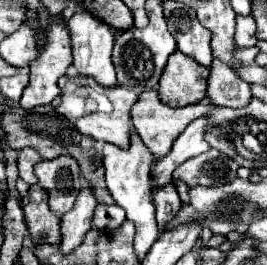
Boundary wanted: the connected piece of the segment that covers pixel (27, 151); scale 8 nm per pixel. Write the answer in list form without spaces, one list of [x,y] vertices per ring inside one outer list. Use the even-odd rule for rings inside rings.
[[[22,148],[22,150],[18,150],[18,158],[16,158],[18,172],[20,172],[20,178],[26,184],[36,184],[38,182],[36,176],[34,176],[34,172],[32,172],[32,168],[34,168],[34,164],[38,160],[40,160],[40,156],[38,156],[38,152],[34,148]]]

